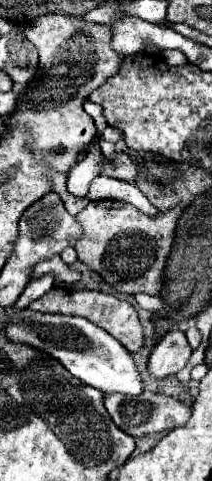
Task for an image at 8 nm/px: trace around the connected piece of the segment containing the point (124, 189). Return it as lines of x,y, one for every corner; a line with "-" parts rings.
97,176
89,184
87,200
119,200
119,202
133,204
135,208
139,208
141,212
145,212
149,216
157,214
157,208
153,204
149,204
147,196
135,184
107,178
107,176

